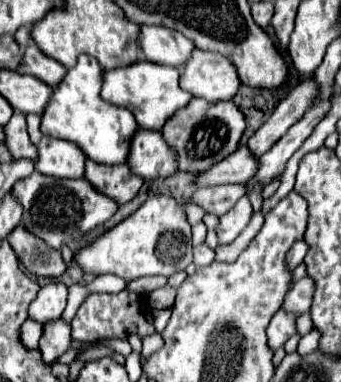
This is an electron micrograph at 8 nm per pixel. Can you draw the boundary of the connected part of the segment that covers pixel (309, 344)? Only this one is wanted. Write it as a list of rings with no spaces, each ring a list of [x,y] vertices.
[[[312,329],[308,335],[304,335],[298,343],[298,353],[300,355],[306,355],[310,351],[314,351],[318,347],[318,339],[320,339],[320,333],[316,329]]]

